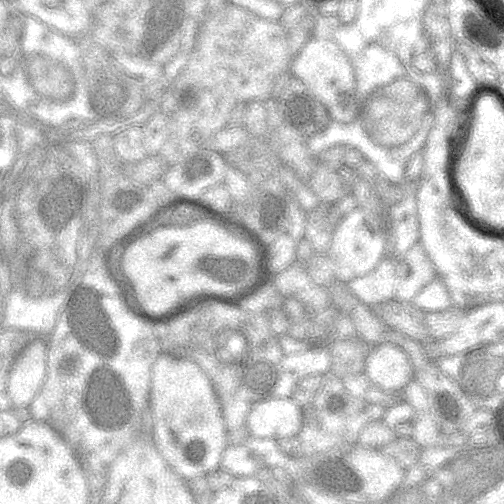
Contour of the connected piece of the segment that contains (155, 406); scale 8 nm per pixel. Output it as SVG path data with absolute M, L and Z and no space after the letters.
M160 354L151 369L148 412L153 421L152 440L164 461L184 479L206 475L219 467L227 445L227 429L215 389L203 370L195 363Z

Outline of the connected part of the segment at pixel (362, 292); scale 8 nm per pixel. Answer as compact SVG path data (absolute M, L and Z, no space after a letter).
M396 252L396 258L386 255L370 273L351 280L349 288L361 302L369 306L394 299L398 260L399 252Z

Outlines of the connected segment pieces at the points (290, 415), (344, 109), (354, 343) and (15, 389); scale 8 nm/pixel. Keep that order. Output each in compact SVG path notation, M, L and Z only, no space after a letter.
M291 398L264 399L252 406L244 427L250 437L279 440L297 436L302 424L302 406Z
M312 37L293 57L290 73L301 79L326 107L331 121L350 123L356 117L357 90L349 57L336 43Z
M358 336L336 341L329 348L331 365L328 373L341 380L348 375L363 373L371 350L372 346Z
M33 341L15 359L6 393L17 407L28 408L41 389L47 365L47 343Z

